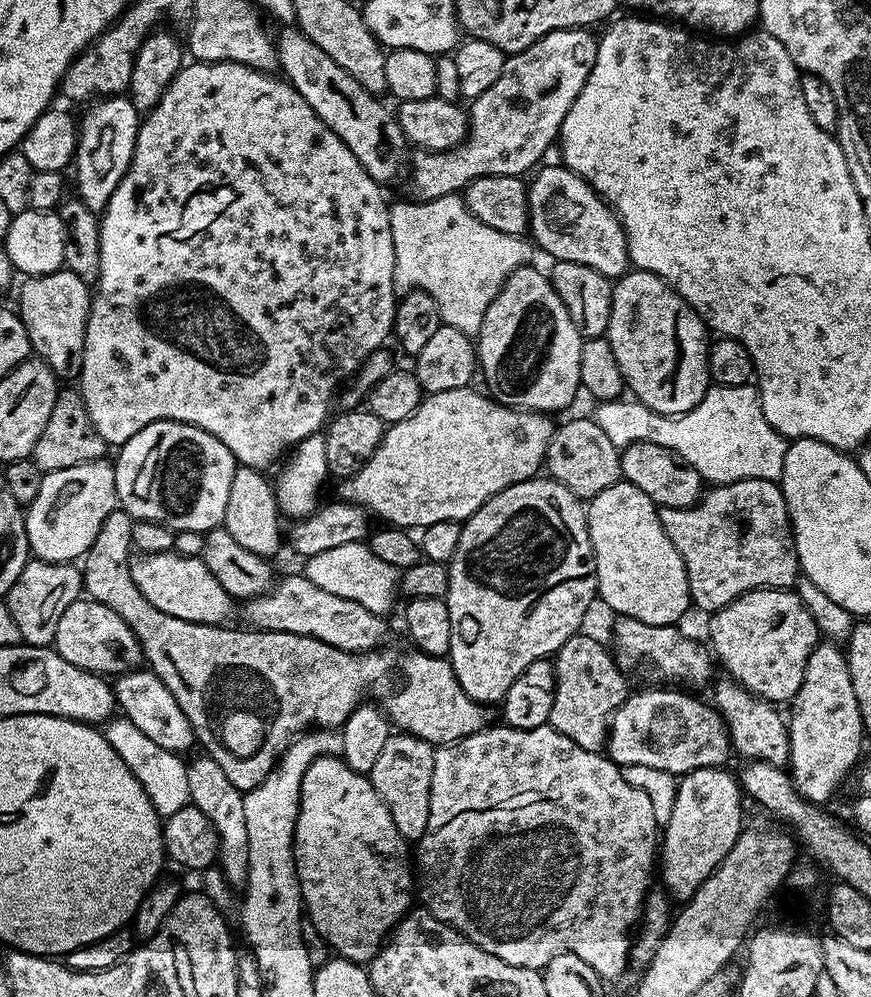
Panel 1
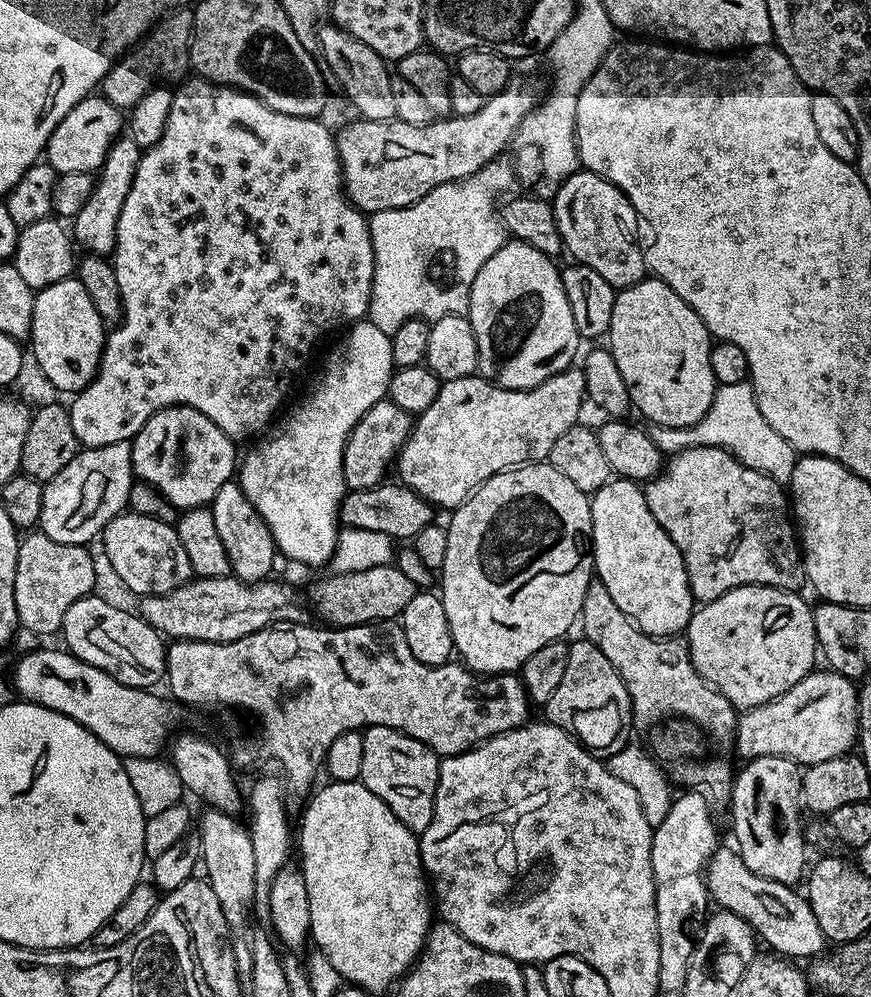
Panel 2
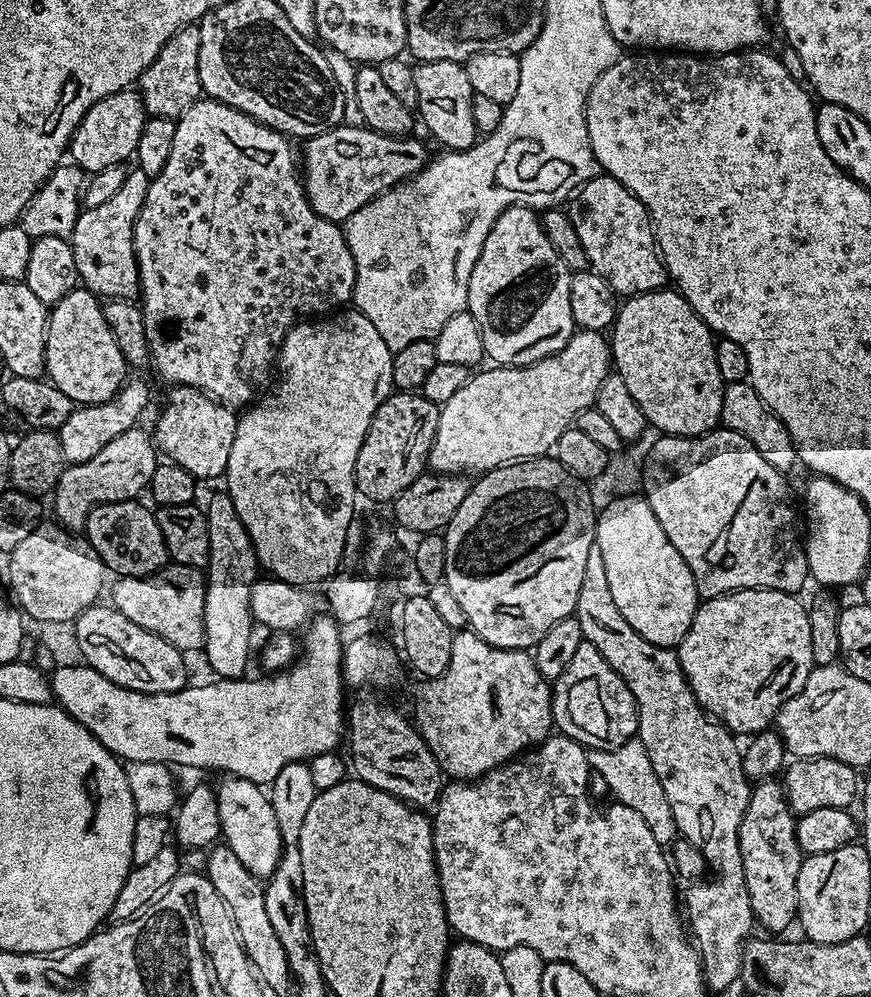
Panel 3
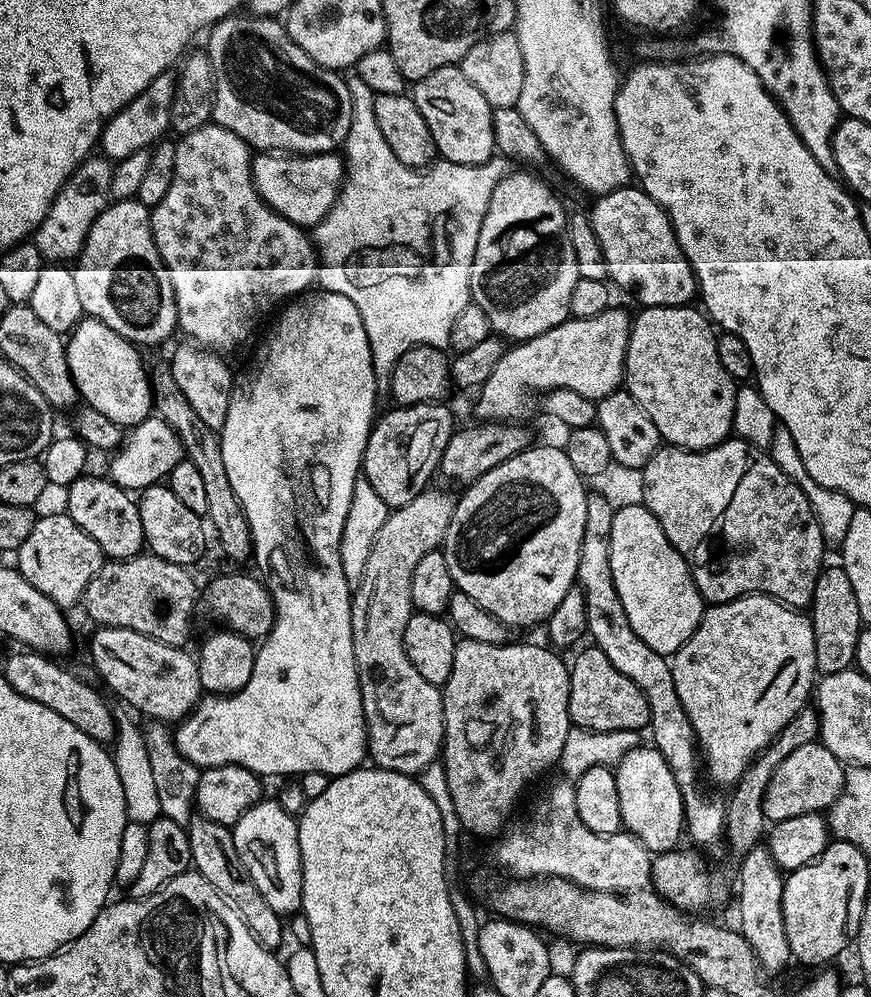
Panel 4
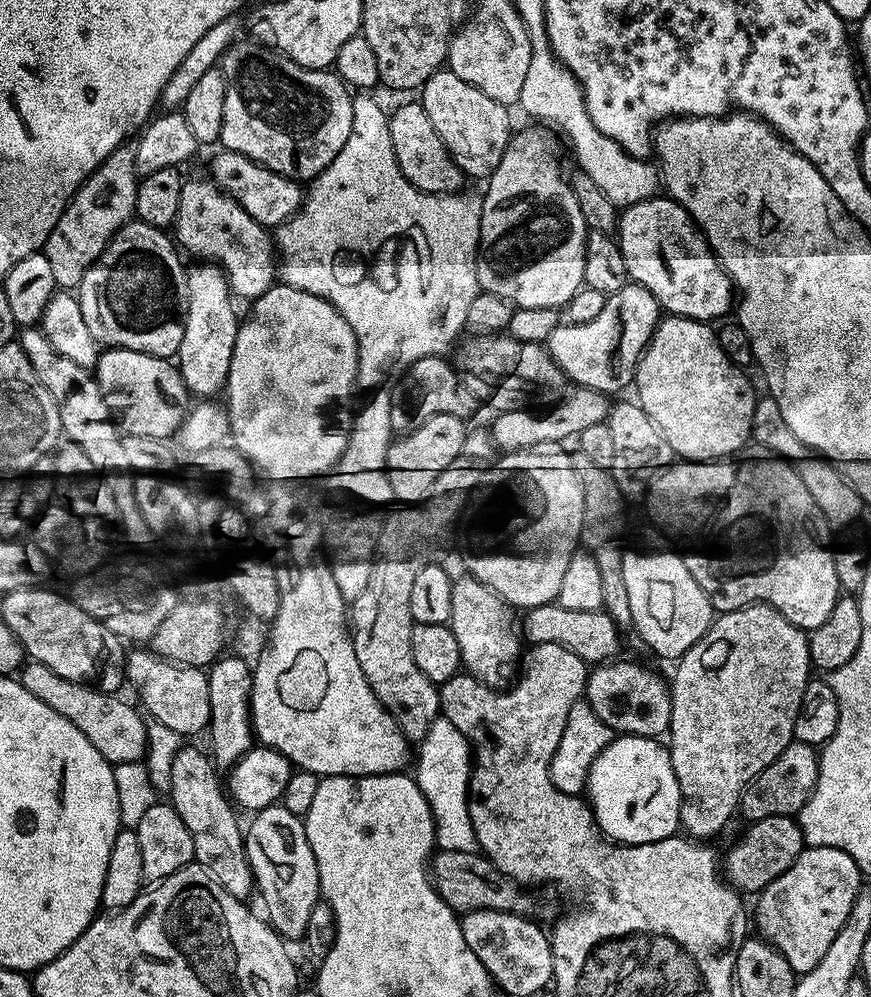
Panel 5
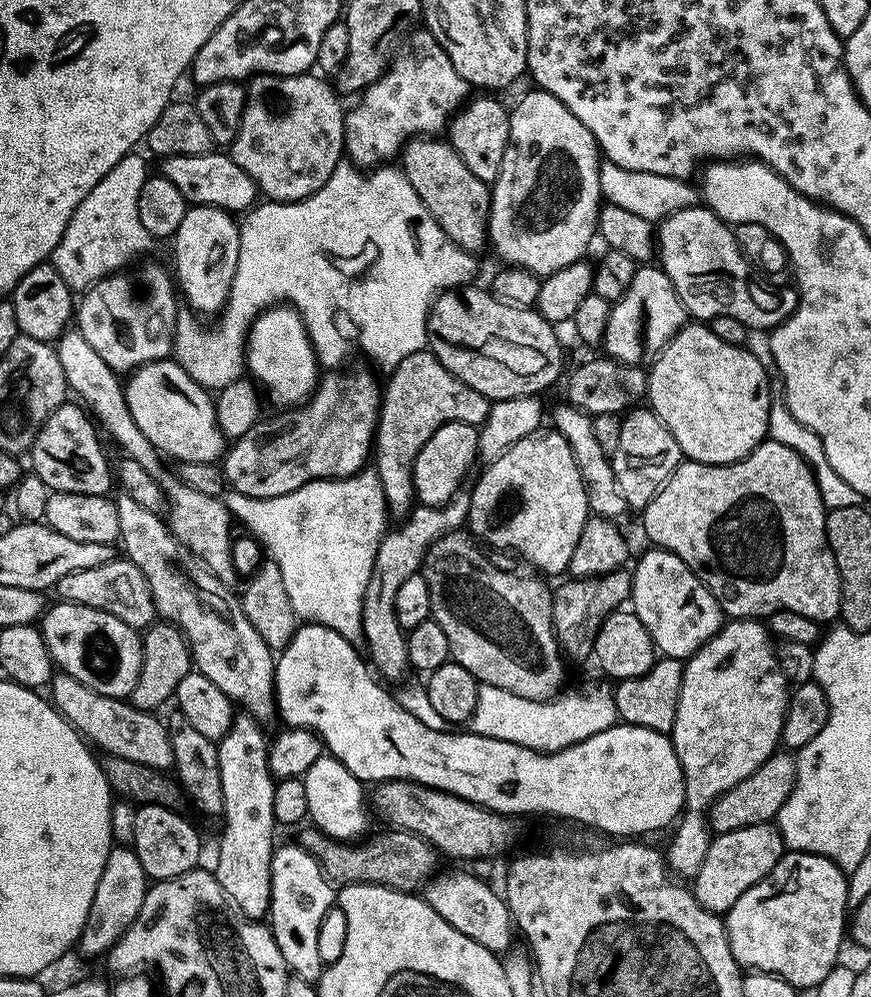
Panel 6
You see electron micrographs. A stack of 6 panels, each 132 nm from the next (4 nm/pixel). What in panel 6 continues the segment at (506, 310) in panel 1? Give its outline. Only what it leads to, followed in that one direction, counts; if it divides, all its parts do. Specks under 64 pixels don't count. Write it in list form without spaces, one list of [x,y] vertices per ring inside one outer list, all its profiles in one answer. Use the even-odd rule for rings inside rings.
[[[531,90],[516,105],[511,105],[508,121],[510,122],[510,134],[508,135],[508,145],[506,146],[506,154],[502,154],[502,170],[498,170],[498,178],[490,185],[492,201],[490,202],[490,210],[488,211],[488,244],[490,248],[496,251],[496,256],[500,260],[505,260],[505,265],[514,268],[524,268],[527,272],[532,272],[538,278],[545,278],[554,274],[563,267],[570,266],[579,260],[585,259],[584,251],[588,248],[592,236],[597,235],[598,229],[596,219],[600,216],[602,207],[602,197],[600,194],[600,166],[602,163],[602,153],[596,146],[594,134],[590,134],[590,130],[586,130],[586,126],[582,126],[582,122],[578,122],[578,118],[574,118],[574,114],[570,114],[570,110],[562,102],[558,102],[558,98],[554,98],[554,94],[542,92],[539,90]]]

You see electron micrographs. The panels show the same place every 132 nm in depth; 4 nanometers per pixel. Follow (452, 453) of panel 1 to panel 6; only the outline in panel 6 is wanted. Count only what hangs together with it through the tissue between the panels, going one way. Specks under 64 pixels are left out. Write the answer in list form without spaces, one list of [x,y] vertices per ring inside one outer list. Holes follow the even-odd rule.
[[[659,266],[637,267],[634,279],[630,282],[626,294],[622,294],[622,298],[615,301],[610,310],[610,322],[606,322],[606,334],[602,345],[603,355],[607,359],[617,360],[623,364],[643,365],[659,354],[676,337],[677,332],[684,327],[685,323],[684,307],[670,282],[670,278],[666,278],[664,269]]]

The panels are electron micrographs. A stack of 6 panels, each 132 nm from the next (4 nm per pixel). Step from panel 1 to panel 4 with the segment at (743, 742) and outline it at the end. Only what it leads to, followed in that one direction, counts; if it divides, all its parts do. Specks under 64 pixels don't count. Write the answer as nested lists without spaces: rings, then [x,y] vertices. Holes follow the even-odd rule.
[[[757,846],[746,853],[740,863],[740,905],[736,912],[740,915],[738,930],[750,942],[750,950],[758,958],[764,971],[769,974],[780,972],[794,957],[790,942],[786,942],[786,922],[782,918],[782,890],[785,873],[774,862],[767,847]]]

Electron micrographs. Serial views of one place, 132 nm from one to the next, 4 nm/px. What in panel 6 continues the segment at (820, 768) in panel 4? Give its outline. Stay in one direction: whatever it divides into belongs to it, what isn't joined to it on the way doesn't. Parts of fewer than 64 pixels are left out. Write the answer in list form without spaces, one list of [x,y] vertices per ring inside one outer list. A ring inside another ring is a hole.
[[[783,750],[773,752],[772,757],[767,762],[758,770],[754,770],[754,774],[750,774],[750,778],[738,782],[738,786],[726,790],[714,801],[710,809],[710,827],[713,833],[719,834],[730,830],[742,830],[742,826],[758,826],[759,824],[775,821],[778,810],[782,810],[782,802],[786,802],[786,798],[790,798],[790,790],[794,790],[795,781],[795,759],[791,755],[787,756]]]

